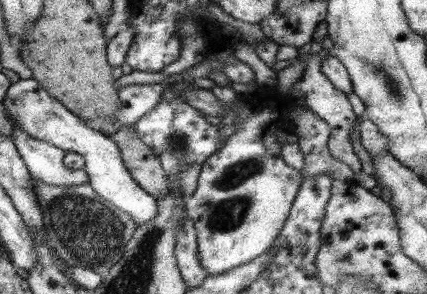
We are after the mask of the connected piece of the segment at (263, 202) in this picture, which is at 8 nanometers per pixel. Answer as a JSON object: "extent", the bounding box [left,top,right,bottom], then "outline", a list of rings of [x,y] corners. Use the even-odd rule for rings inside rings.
{"extent":[183,49,362,276],"outline":[[[326,49],[319,53],[310,53],[304,57],[308,64],[301,78],[286,92],[278,90],[277,83],[271,87],[258,86],[258,94],[252,96],[240,95],[230,86],[214,85],[211,91],[223,104],[223,111],[219,118],[226,118],[232,112],[232,107],[237,106],[237,116],[234,119],[236,132],[225,140],[218,152],[209,156],[205,160],[201,172],[199,173],[197,188],[189,199],[183,199],[185,214],[195,223],[197,232],[197,249],[199,261],[207,270],[207,276],[219,275],[231,268],[242,266],[257,256],[264,254],[274,244],[284,223],[290,214],[295,196],[301,187],[303,176],[299,170],[292,168],[282,158],[283,136],[286,132],[292,132],[293,116],[295,110],[307,108],[311,110],[320,120],[326,122],[331,129],[328,139],[328,151],[332,157],[340,159],[350,166],[354,174],[360,174],[362,163],[358,155],[354,152],[350,142],[352,127],[359,116],[352,111],[352,105],[348,101],[345,92],[338,90],[330,79],[322,72],[321,58],[327,55],[330,50]]]}

